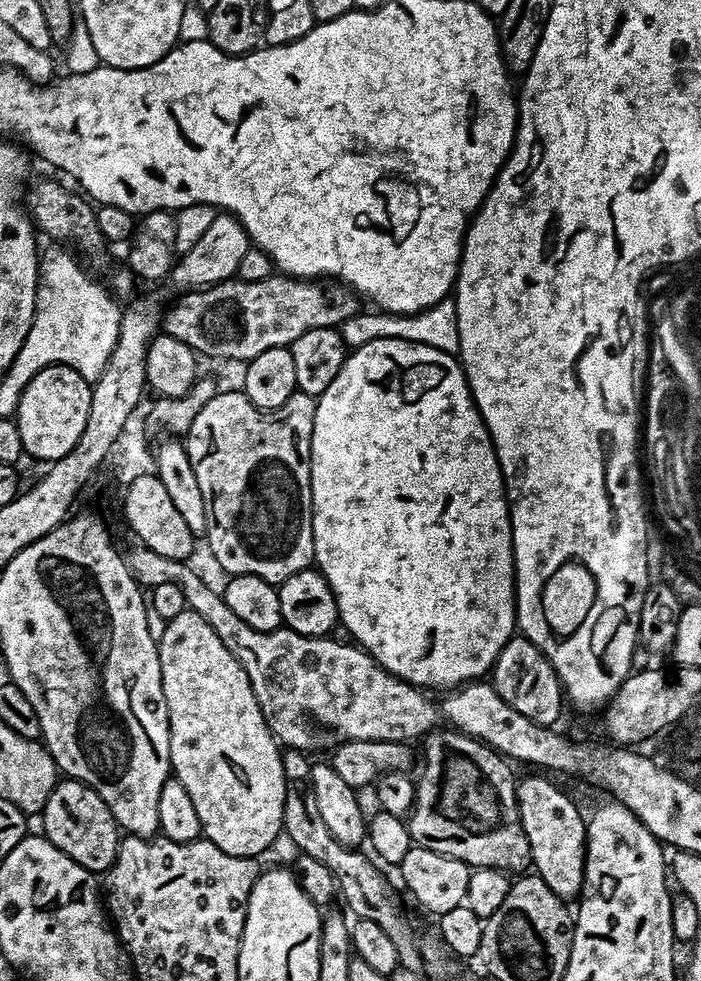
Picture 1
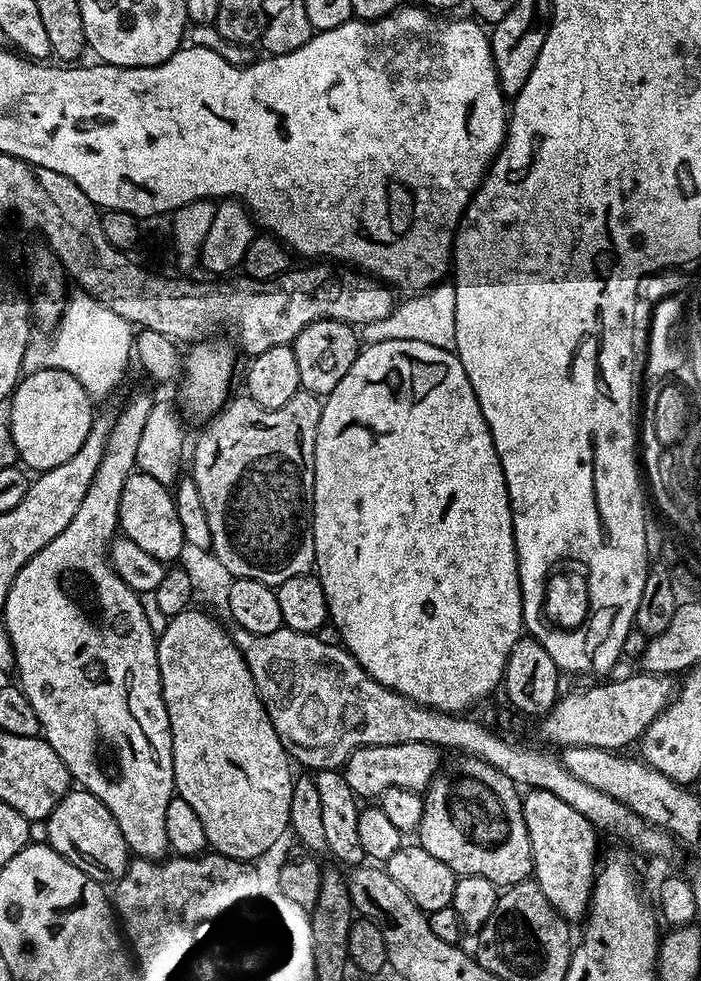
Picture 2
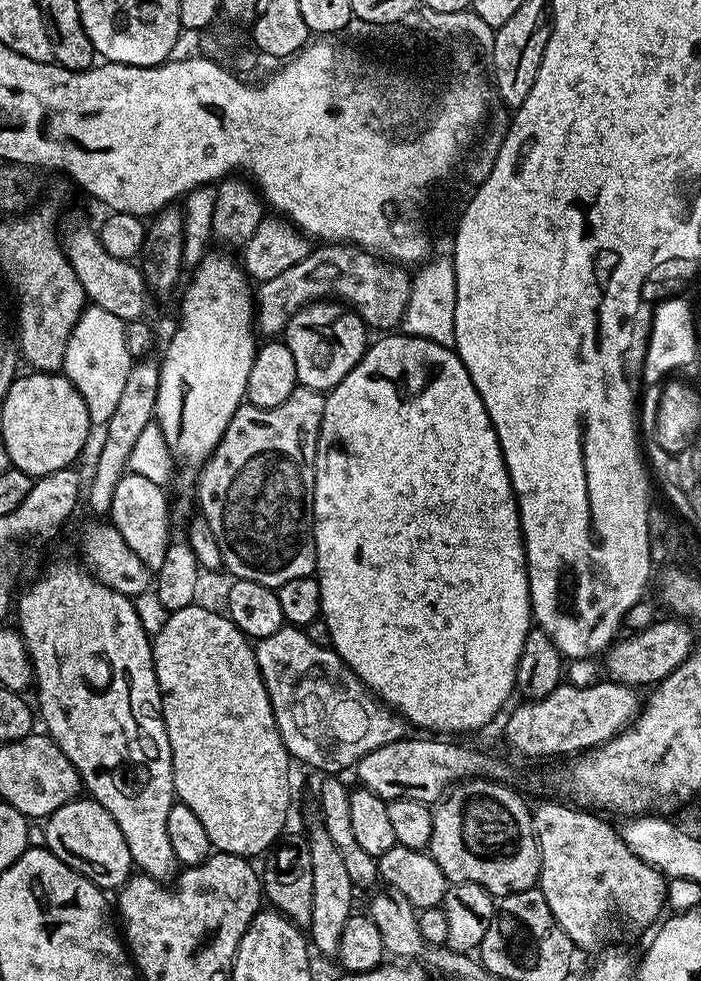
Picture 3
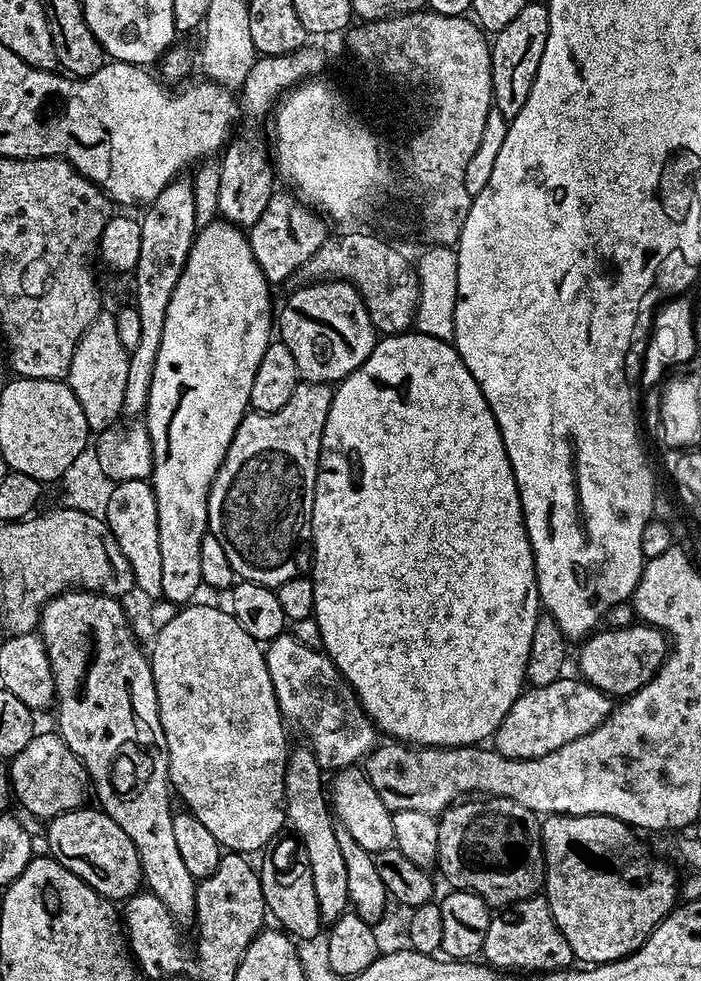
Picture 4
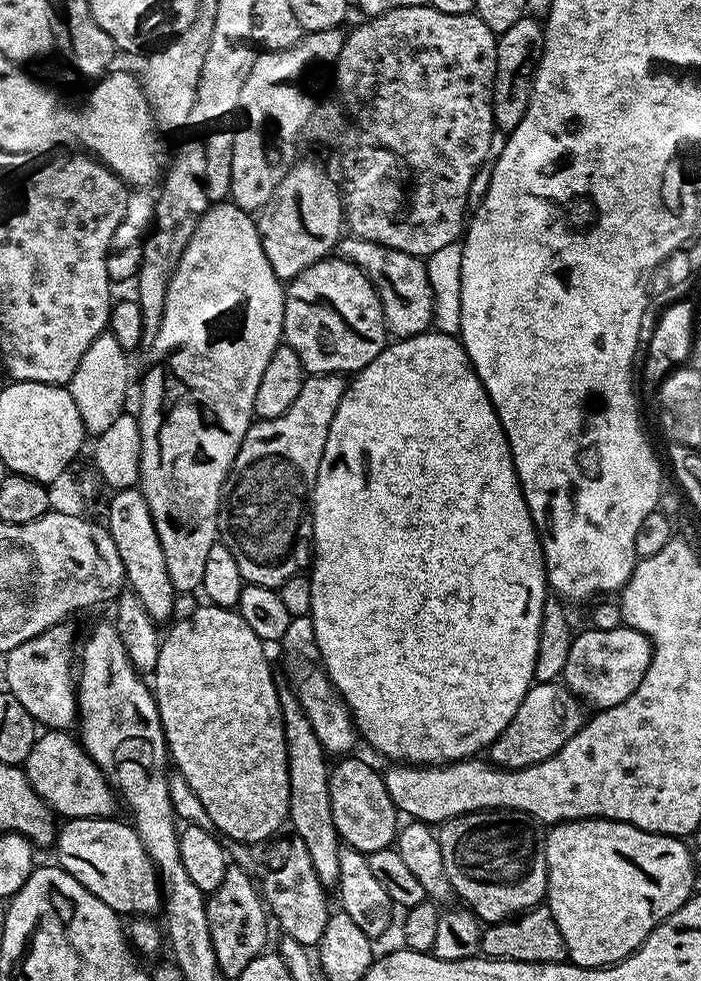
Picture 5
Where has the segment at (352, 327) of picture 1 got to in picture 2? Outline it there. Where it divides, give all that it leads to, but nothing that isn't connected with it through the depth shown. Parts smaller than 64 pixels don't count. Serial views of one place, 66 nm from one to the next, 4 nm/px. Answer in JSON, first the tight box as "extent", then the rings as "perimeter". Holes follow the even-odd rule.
{"extent":[358,282,456,350],"perimeter":[[[452,282],[433,284],[424,292],[417,292],[401,299],[386,318],[378,322],[361,324],[358,336],[365,345],[391,340],[426,342],[426,346],[438,346],[438,350],[456,350],[456,285]]]}

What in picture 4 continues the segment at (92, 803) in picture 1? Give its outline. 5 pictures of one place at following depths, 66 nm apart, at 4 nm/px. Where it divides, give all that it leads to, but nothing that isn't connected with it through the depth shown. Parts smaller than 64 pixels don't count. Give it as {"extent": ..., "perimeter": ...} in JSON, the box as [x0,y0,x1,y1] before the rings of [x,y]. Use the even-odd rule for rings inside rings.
{"extent":[47,806,141,902],"perimeter":[[[81,806],[51,817],[47,824],[52,859],[66,866],[70,874],[82,878],[82,882],[91,886],[99,896],[113,902],[124,902],[141,891],[138,850],[134,850],[134,842],[126,838],[126,830],[122,830],[122,826],[118,826],[118,822],[114,822],[114,818],[107,816],[99,807]]]}

